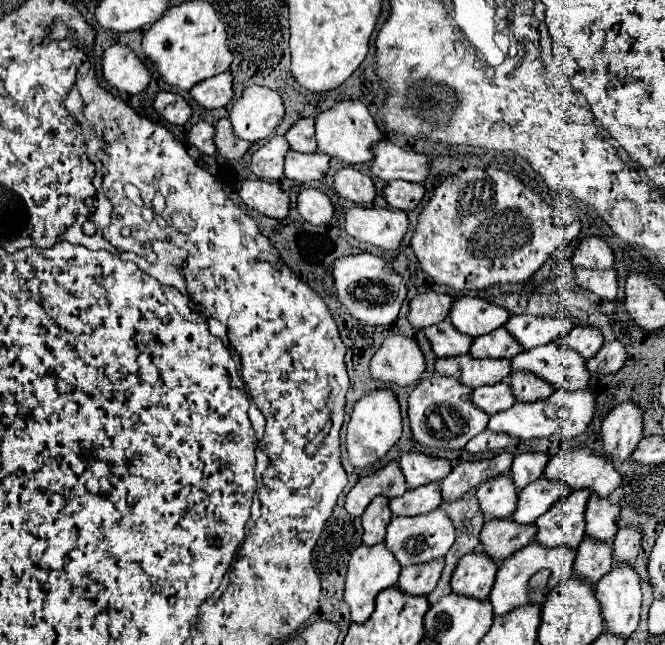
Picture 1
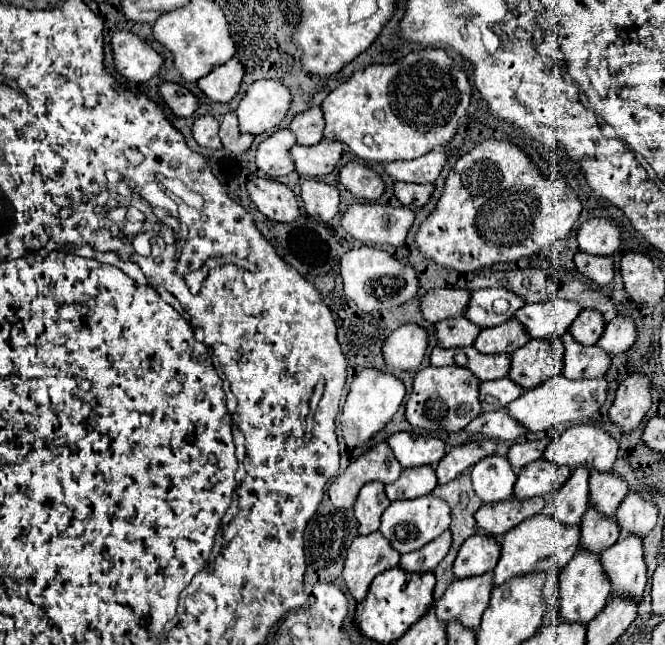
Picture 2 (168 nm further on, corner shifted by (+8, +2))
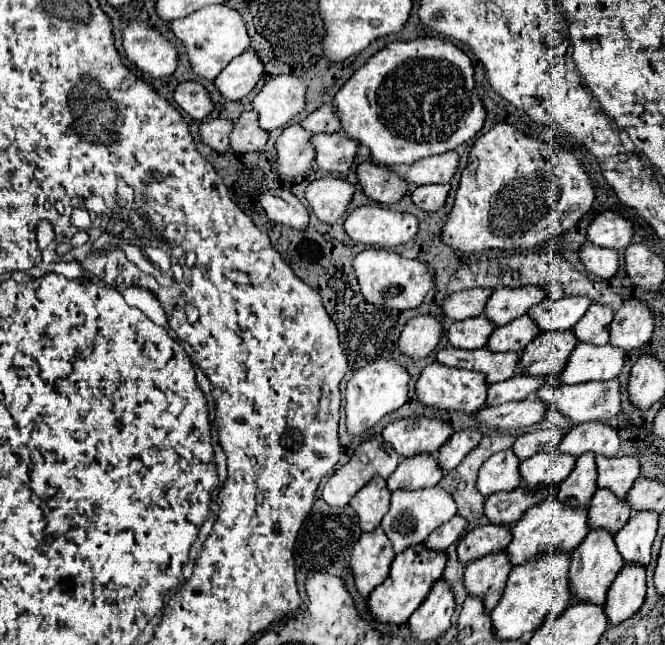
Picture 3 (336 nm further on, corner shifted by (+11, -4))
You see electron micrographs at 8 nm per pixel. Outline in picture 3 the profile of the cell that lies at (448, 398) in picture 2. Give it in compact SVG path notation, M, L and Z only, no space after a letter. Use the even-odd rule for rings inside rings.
M434 362L426 366L416 382L416 396L418 402L442 410L464 410L468 414L478 412L484 402L486 402L486 376L482 372L472 372L472 370L460 370L460 368L450 368L440 362Z

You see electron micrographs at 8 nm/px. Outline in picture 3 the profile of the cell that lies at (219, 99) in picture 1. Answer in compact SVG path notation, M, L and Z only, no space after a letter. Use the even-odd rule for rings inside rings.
M246 50L234 58L216 78L216 88L226 100L240 100L254 90L264 74L264 64L256 52Z

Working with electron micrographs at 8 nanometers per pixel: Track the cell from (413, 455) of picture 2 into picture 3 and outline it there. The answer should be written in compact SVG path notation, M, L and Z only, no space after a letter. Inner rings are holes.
M400 418L390 422L382 436L402 456L414 456L422 452L438 452L440 446L452 436L452 424L442 418Z

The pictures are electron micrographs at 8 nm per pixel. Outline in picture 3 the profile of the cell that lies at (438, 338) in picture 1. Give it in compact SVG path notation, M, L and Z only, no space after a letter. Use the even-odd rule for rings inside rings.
M476 316L476 318L452 322L448 330L448 340L450 346L474 350L474 348L484 348L492 332L494 332L494 324L486 316Z

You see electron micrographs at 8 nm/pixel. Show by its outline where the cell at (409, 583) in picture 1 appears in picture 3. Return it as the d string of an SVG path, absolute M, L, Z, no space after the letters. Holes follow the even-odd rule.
M456 514L452 520L448 520L448 524L442 524L440 528L436 528L436 532L428 536L424 546L430 550L446 550L450 544L454 544L462 536L466 528L468 528L468 520Z

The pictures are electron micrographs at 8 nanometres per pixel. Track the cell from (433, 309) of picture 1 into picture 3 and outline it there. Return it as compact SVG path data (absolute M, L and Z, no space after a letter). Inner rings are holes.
M470 288L448 296L442 304L442 312L448 320L466 320L466 314L480 316L484 314L484 304L494 290L490 288Z

